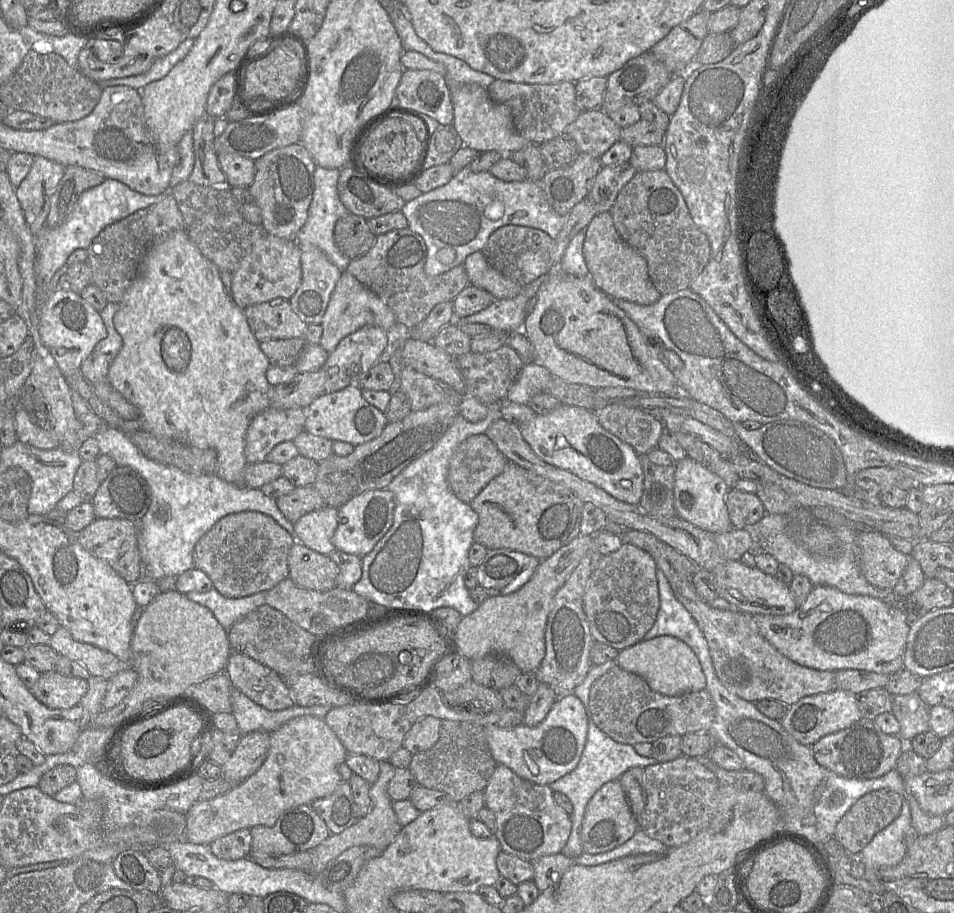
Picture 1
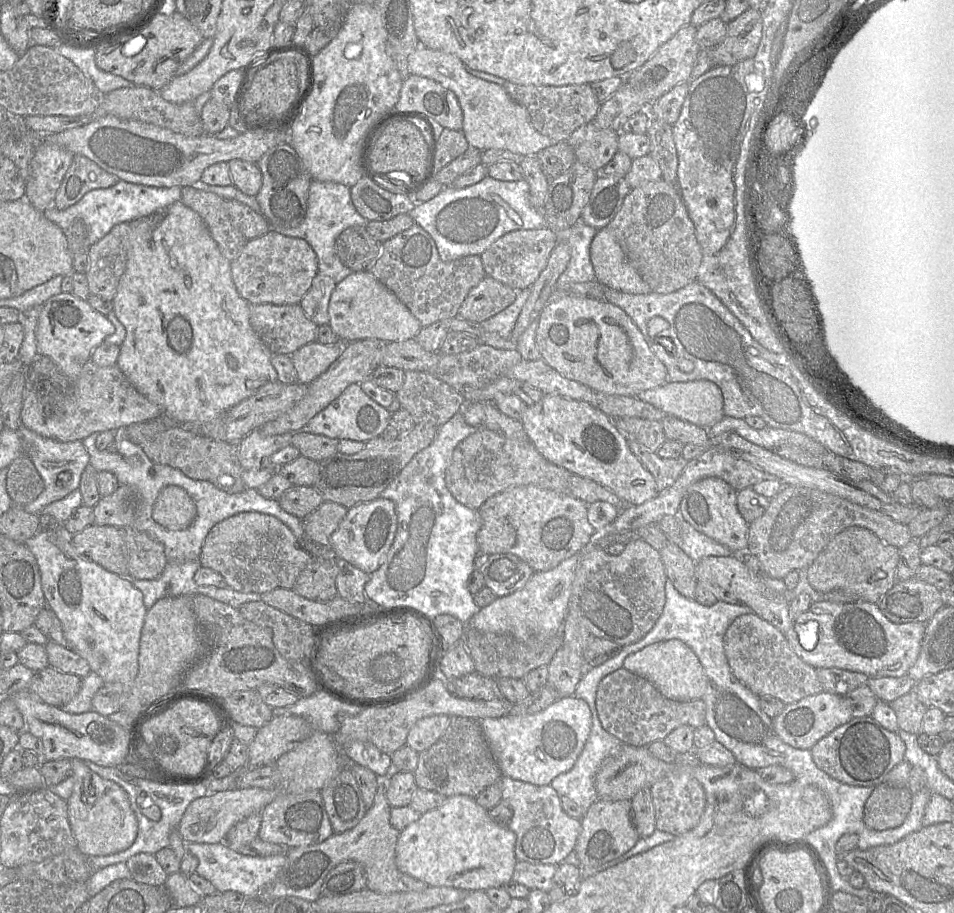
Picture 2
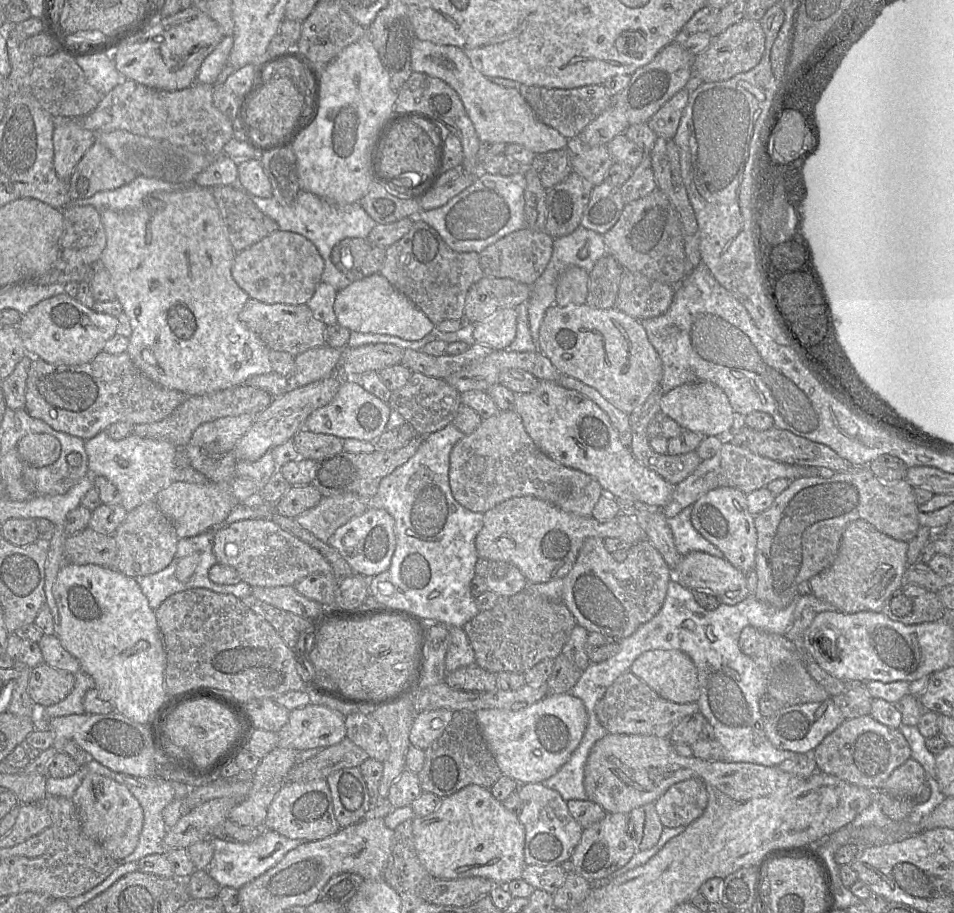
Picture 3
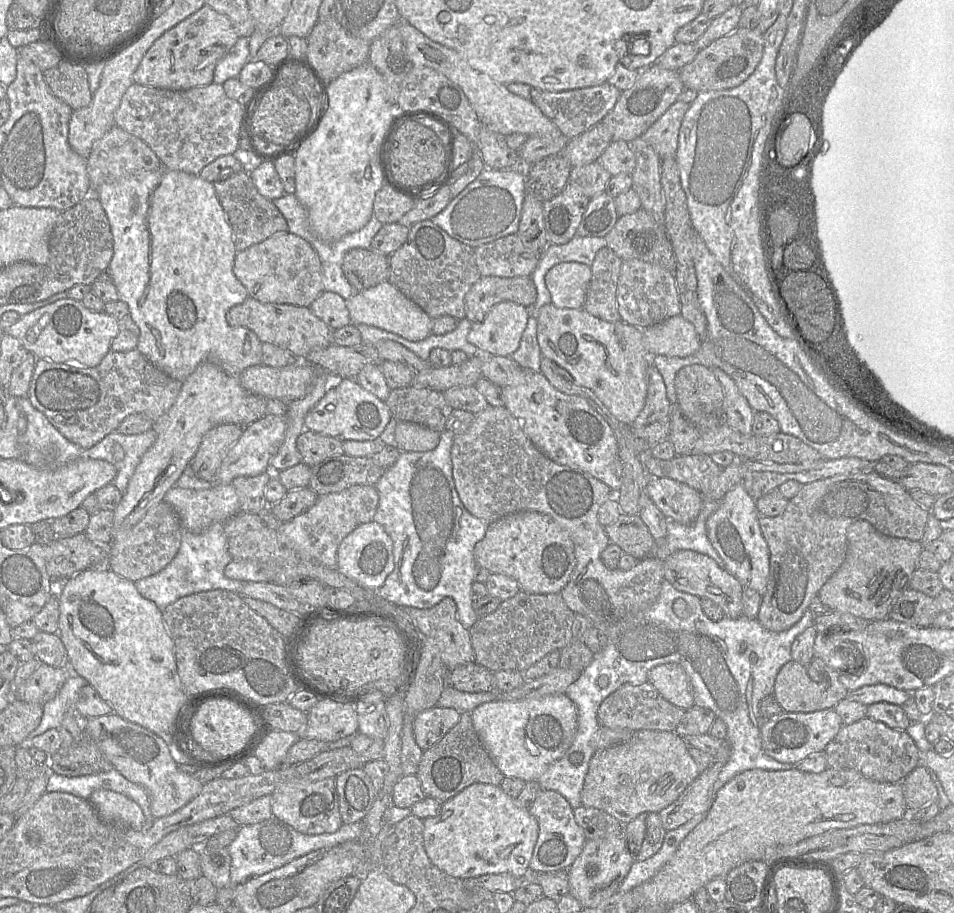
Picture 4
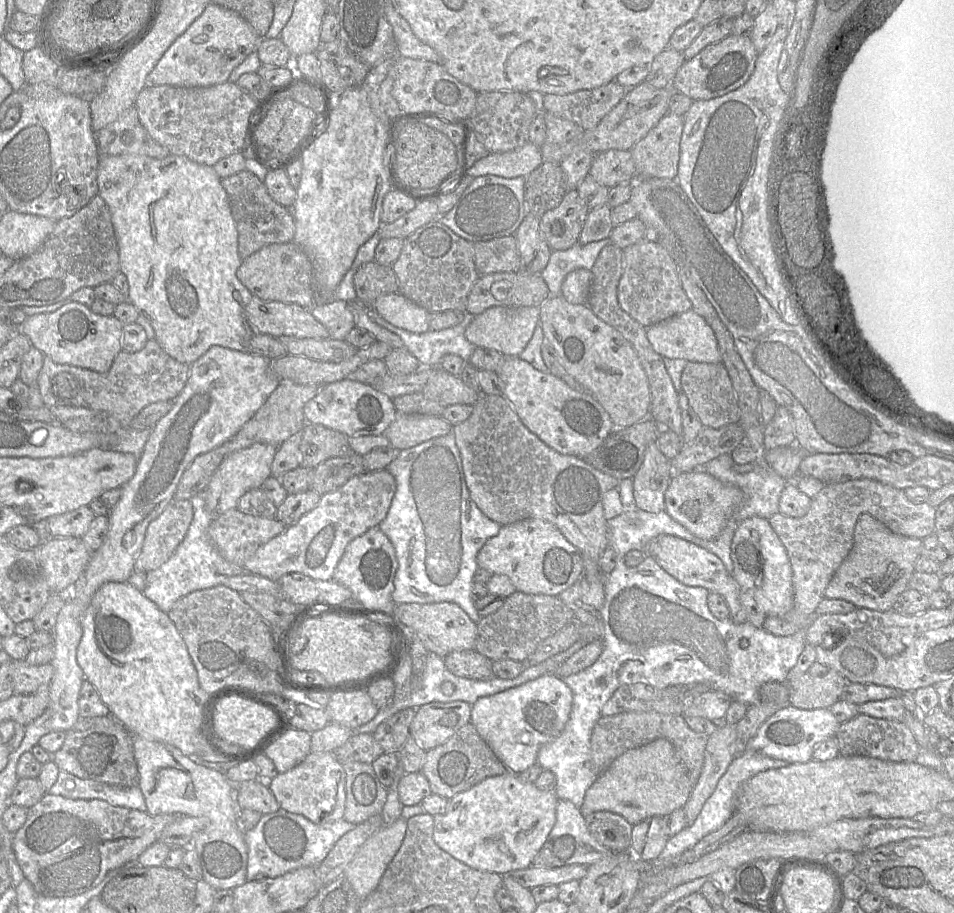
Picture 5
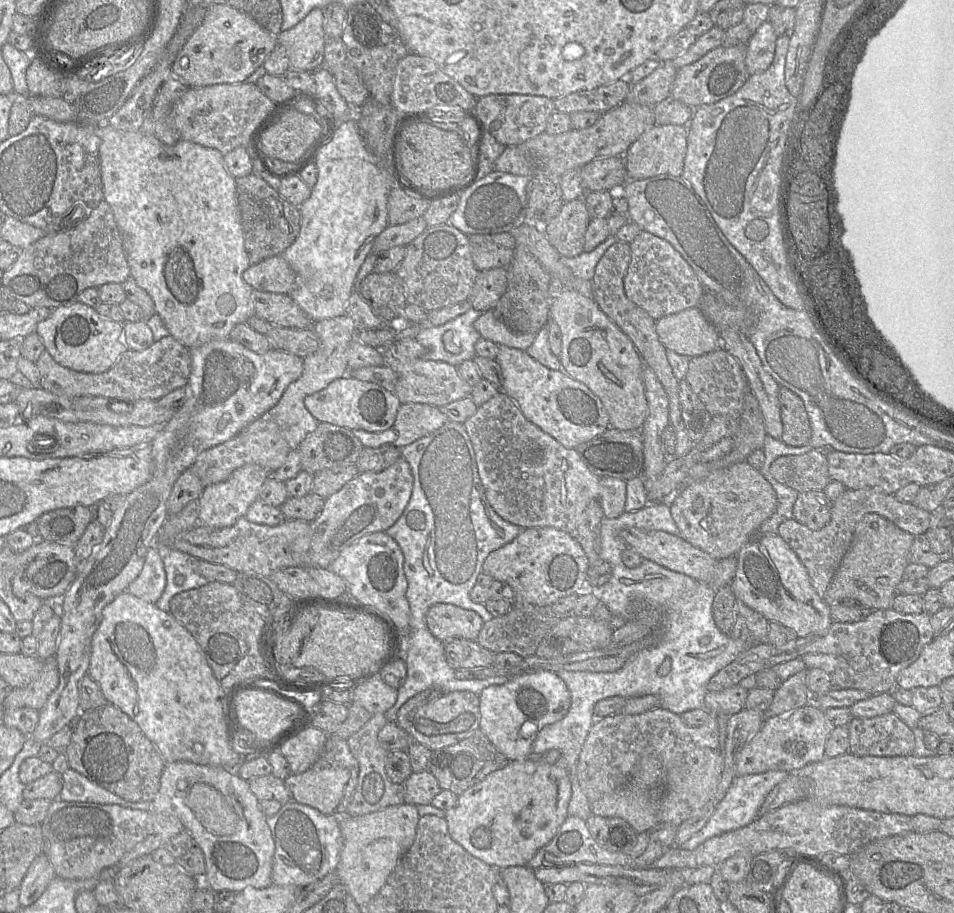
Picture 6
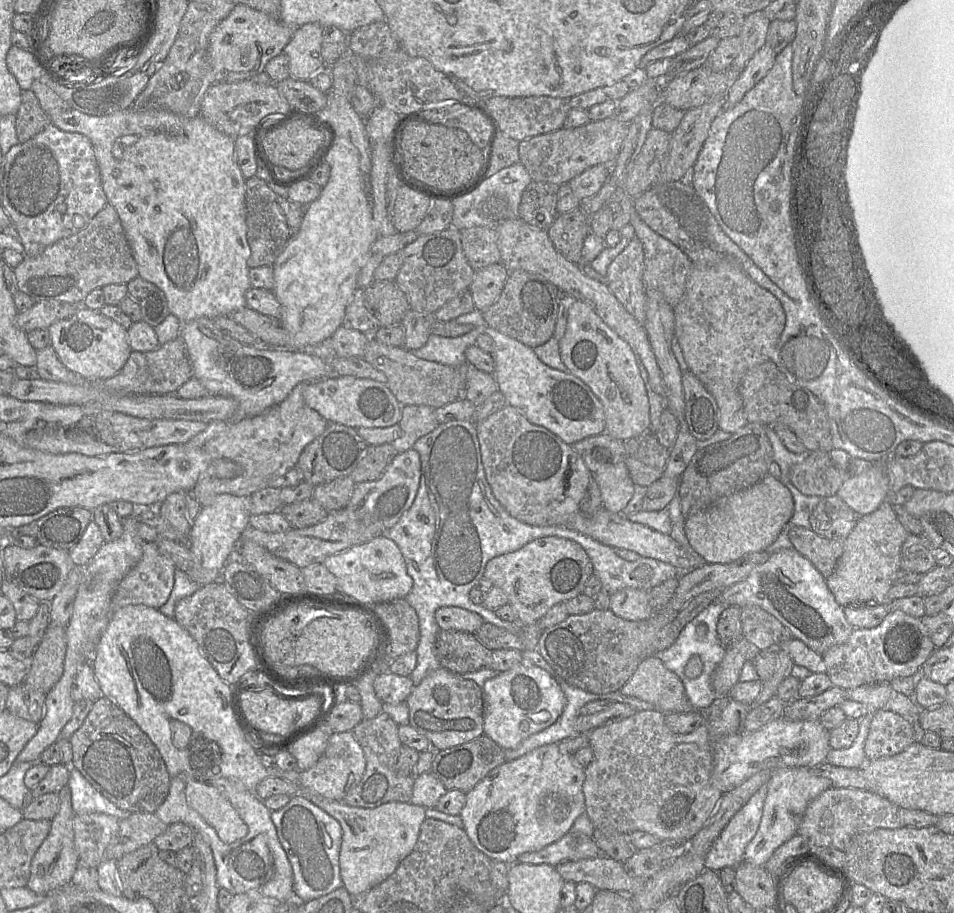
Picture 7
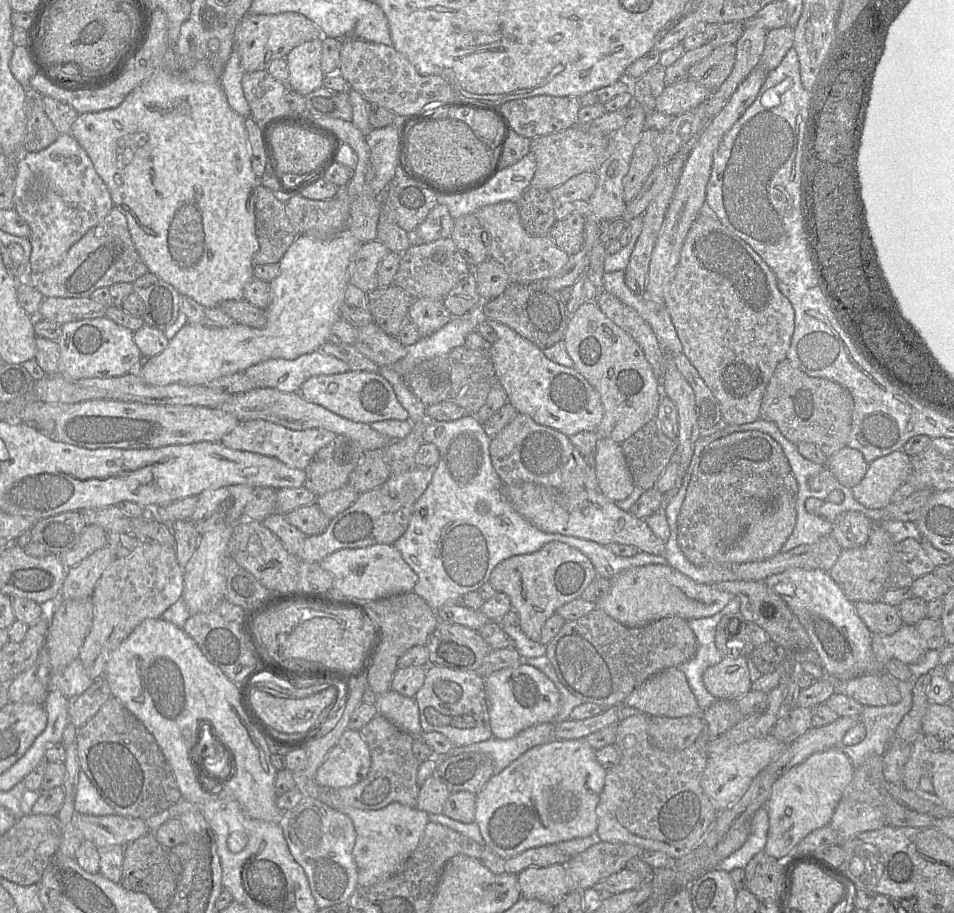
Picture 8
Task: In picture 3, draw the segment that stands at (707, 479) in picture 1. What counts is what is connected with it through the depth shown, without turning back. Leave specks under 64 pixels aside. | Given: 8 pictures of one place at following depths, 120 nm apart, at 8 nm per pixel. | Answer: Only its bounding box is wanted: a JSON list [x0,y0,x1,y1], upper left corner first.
[691,487,757,574]

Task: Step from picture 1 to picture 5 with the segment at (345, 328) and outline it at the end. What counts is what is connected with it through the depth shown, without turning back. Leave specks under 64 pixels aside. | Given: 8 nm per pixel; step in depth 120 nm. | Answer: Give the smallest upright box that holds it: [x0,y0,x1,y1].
[370,292,430,334]

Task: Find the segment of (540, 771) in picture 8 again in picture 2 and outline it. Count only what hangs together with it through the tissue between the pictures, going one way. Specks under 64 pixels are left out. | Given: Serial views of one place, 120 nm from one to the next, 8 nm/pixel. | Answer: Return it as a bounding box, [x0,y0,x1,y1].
[395,795,517,891]

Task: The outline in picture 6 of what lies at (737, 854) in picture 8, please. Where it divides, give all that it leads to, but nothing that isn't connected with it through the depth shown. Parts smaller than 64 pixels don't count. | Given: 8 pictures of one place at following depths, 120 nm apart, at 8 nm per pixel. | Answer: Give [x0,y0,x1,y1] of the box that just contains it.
[680,770,788,849]

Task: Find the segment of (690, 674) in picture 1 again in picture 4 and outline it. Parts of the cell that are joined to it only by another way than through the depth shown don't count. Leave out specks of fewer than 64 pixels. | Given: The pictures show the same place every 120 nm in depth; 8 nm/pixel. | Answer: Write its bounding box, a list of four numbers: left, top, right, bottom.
[648,663,694,710]

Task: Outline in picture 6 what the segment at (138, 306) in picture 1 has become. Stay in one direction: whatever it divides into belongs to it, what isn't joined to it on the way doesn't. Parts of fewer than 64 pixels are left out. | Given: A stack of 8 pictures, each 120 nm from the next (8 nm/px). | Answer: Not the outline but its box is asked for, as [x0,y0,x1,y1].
[95,123,255,349]

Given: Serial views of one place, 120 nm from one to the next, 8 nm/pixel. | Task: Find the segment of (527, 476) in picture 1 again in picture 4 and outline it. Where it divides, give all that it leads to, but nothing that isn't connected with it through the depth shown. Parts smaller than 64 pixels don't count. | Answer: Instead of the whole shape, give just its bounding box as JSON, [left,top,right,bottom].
[473,511,655,594]

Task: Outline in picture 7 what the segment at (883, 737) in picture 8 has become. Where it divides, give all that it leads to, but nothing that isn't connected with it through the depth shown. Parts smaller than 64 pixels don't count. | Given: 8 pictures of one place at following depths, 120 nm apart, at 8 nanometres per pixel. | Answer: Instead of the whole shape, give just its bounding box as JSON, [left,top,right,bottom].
[826,711,874,768]

